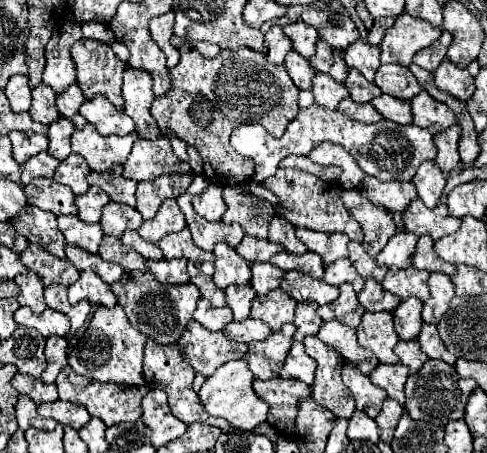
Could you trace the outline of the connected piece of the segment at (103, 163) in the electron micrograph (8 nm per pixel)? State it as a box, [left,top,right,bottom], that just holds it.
[71,123,139,171]

